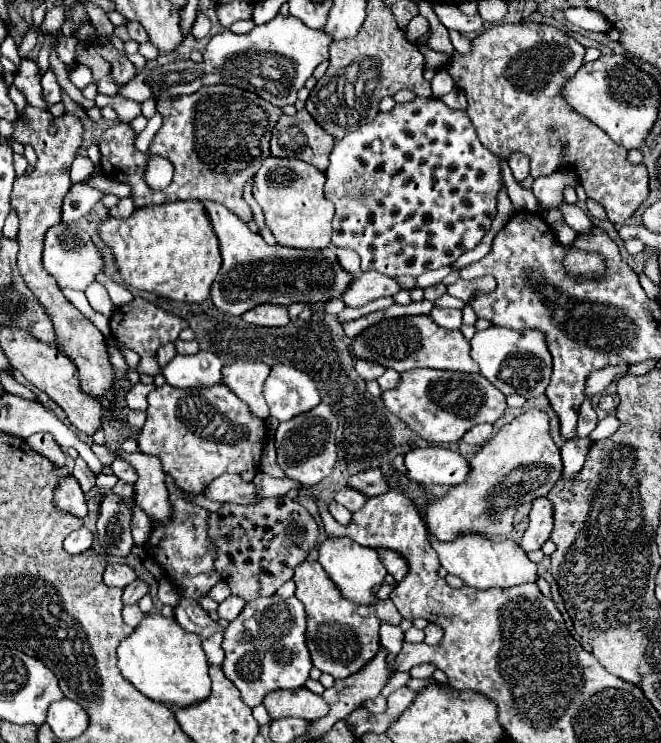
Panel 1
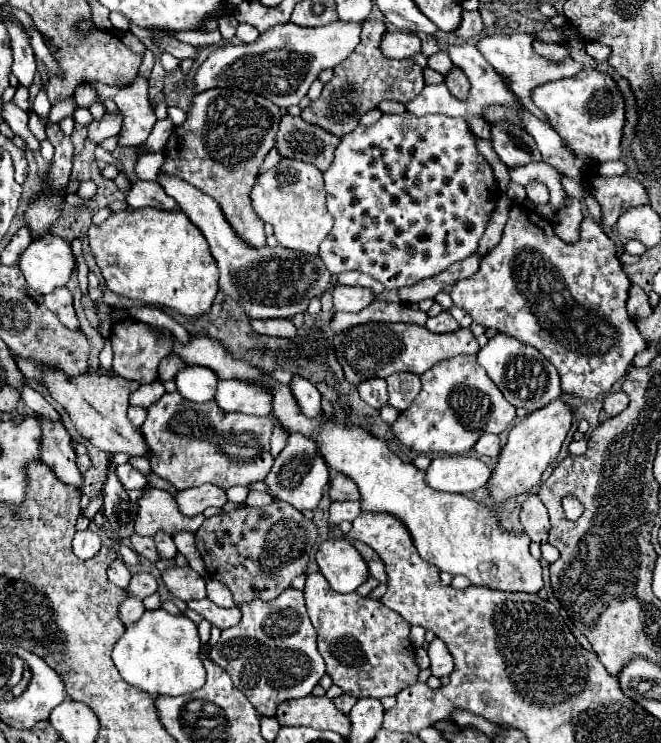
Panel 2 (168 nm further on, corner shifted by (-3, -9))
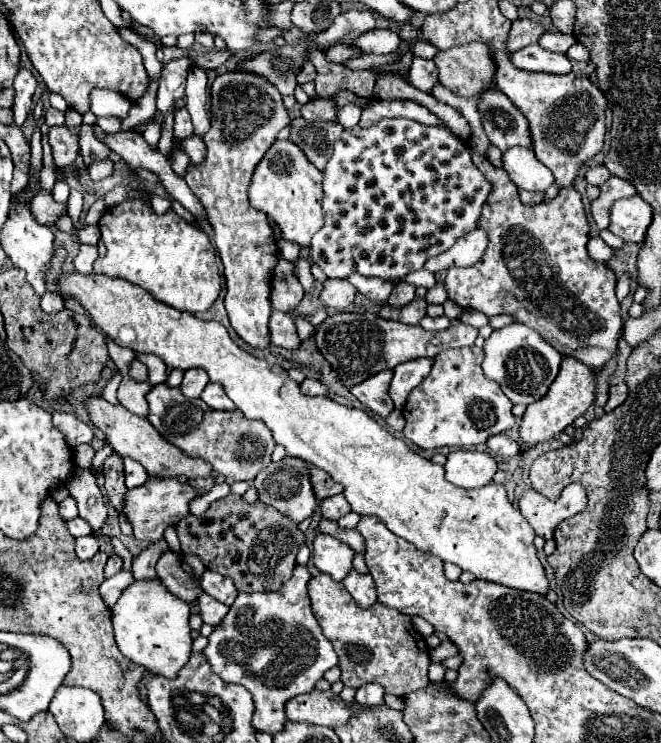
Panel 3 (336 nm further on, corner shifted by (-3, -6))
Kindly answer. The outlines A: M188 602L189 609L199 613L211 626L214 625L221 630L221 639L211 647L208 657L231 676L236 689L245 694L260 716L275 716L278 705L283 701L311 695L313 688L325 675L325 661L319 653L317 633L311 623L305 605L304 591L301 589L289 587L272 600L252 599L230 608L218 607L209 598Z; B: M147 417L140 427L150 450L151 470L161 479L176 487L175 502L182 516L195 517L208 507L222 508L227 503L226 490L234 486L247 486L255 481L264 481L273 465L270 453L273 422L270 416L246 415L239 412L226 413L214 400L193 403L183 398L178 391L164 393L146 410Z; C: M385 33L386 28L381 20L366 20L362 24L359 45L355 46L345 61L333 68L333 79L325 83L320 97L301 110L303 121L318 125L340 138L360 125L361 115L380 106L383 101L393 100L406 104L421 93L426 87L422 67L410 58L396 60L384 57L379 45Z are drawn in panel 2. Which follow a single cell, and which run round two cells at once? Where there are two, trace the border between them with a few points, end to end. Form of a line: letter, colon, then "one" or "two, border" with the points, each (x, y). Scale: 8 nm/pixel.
A: two, border (238, 606), (240, 618), (235, 624), (221, 631)
B: two, border (226, 489), (217, 484), (207, 482), (179, 490)
C: one

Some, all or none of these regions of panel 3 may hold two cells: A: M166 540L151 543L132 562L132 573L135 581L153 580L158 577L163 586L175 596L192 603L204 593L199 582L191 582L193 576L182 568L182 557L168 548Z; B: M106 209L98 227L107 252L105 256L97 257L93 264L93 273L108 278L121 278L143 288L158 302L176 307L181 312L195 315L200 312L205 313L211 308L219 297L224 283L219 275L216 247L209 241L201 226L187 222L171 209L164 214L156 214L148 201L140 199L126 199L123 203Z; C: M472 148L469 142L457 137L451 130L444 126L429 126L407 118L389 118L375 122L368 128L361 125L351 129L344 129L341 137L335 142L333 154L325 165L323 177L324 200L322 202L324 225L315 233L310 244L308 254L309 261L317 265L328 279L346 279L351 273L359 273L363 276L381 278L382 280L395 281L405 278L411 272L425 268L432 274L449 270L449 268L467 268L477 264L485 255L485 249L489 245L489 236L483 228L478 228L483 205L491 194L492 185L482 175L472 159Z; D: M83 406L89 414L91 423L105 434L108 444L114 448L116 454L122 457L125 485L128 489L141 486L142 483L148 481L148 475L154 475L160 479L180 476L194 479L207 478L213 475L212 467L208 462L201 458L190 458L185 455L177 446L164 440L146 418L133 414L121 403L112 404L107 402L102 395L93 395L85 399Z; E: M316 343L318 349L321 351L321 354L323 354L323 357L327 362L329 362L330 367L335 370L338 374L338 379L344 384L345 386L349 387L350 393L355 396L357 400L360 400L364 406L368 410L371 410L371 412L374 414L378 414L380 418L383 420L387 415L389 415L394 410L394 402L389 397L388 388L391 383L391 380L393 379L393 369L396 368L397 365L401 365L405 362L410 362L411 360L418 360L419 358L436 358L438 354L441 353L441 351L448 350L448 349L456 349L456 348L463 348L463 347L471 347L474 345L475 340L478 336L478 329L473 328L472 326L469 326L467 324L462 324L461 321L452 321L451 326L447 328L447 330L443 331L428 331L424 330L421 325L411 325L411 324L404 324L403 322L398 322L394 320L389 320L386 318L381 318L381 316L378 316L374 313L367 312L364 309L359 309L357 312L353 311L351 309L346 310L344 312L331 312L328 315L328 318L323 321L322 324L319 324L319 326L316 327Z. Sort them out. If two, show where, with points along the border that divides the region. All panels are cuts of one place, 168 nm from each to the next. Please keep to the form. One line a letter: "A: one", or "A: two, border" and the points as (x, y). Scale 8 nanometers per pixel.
A: two, border (167, 548), (156, 561), (155, 572), (157, 576)
B: one
C: two, border (477, 228), (461, 237), (449, 249), (432, 256), (423, 265), (424, 267)
D: two, border (122, 457), (132, 457), (148, 474)
E: two, border (392, 370), (382, 369), (358, 382), (350, 389)

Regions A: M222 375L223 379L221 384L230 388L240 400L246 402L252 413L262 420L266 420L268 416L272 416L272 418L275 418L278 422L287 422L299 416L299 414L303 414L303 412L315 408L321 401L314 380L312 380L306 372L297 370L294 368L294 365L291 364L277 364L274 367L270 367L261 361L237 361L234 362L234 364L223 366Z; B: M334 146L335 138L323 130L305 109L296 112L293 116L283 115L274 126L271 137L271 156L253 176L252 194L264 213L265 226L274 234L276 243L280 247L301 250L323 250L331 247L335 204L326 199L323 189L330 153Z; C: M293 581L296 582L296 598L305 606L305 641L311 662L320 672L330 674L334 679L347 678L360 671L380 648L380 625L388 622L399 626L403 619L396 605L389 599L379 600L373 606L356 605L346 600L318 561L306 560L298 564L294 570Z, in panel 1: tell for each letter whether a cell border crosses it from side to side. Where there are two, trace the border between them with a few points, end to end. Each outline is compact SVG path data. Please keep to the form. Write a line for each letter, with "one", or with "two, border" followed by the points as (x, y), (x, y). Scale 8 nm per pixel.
A: two, border (271, 367), (262, 385), (262, 394), (270, 415)
B: two, border (271, 156), (283, 158), (296, 157), (324, 173)
C: one

